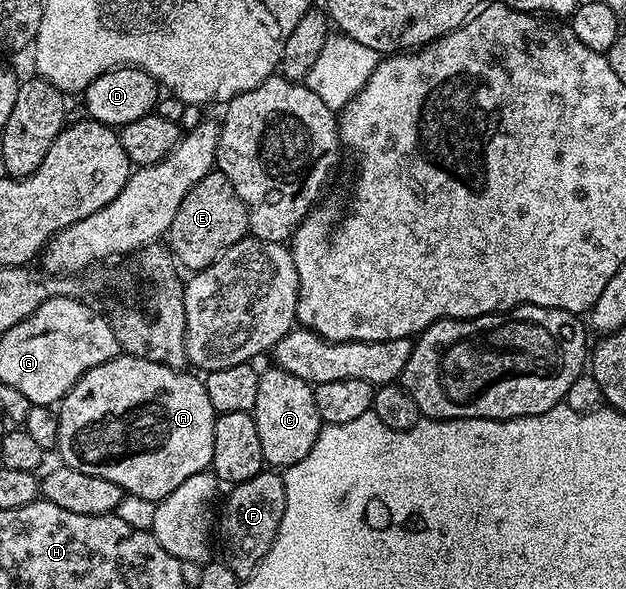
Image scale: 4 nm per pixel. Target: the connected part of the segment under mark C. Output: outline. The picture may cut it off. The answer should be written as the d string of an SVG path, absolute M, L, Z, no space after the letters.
M277 366L261 372L252 416L267 466L283 469L297 464L313 448L322 424L312 388L311 384L302 381L300 377L286 373Z

